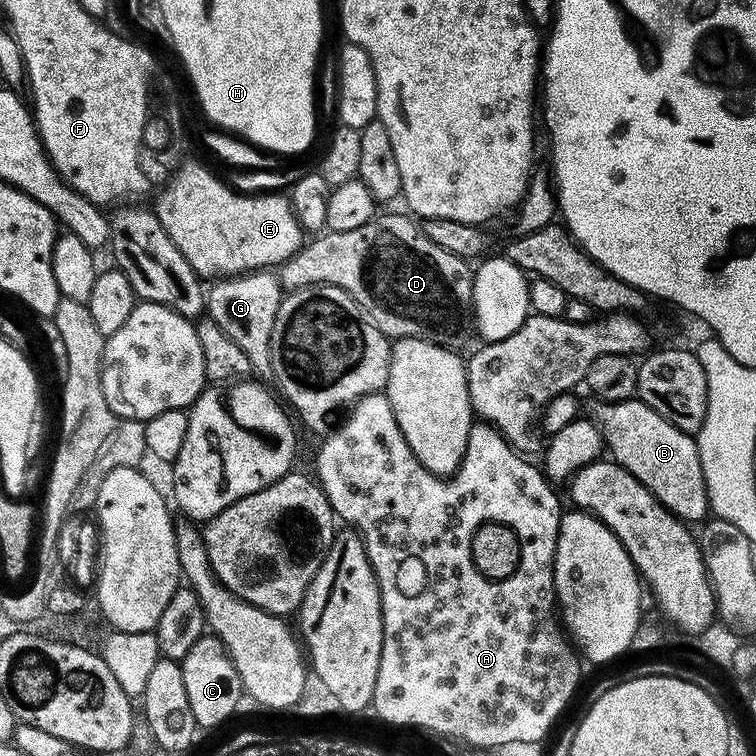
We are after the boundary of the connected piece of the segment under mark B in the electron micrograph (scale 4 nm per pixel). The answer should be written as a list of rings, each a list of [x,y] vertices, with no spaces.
[[[592,398],[588,404],[587,419],[591,420],[604,438],[606,452],[615,463],[622,465],[662,506],[685,522],[703,521],[709,515],[708,491],[702,474],[702,464],[695,439],[678,430],[658,410],[650,410],[639,398],[609,402]]]

